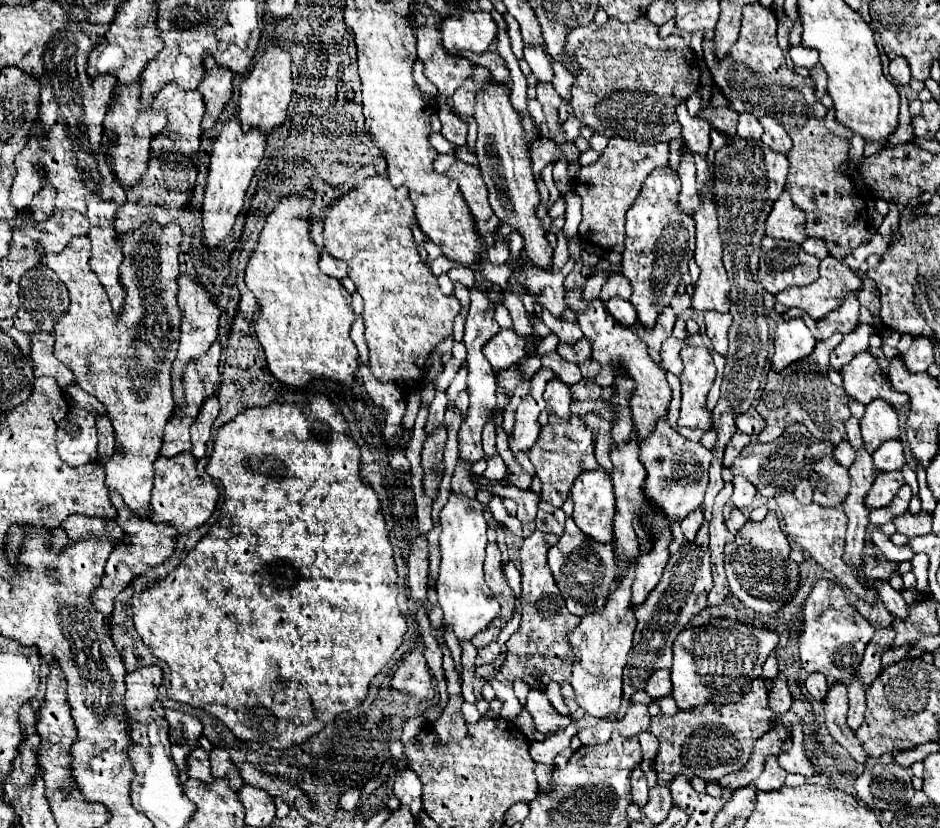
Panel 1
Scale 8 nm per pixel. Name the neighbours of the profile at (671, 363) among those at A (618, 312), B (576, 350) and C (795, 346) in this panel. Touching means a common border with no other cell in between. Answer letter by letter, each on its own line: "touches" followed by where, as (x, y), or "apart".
A: apart
B: apart
C: apart

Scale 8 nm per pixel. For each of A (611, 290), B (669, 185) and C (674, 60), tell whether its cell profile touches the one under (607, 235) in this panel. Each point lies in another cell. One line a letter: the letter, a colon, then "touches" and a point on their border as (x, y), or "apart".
A: apart
B: touches (633, 202)
C: touches (627, 139)

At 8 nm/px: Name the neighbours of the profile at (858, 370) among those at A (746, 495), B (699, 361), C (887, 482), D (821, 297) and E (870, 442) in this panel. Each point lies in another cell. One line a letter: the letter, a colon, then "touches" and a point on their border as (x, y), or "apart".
A: apart
B: apart
C: apart
D: apart
E: touches (885, 401)

